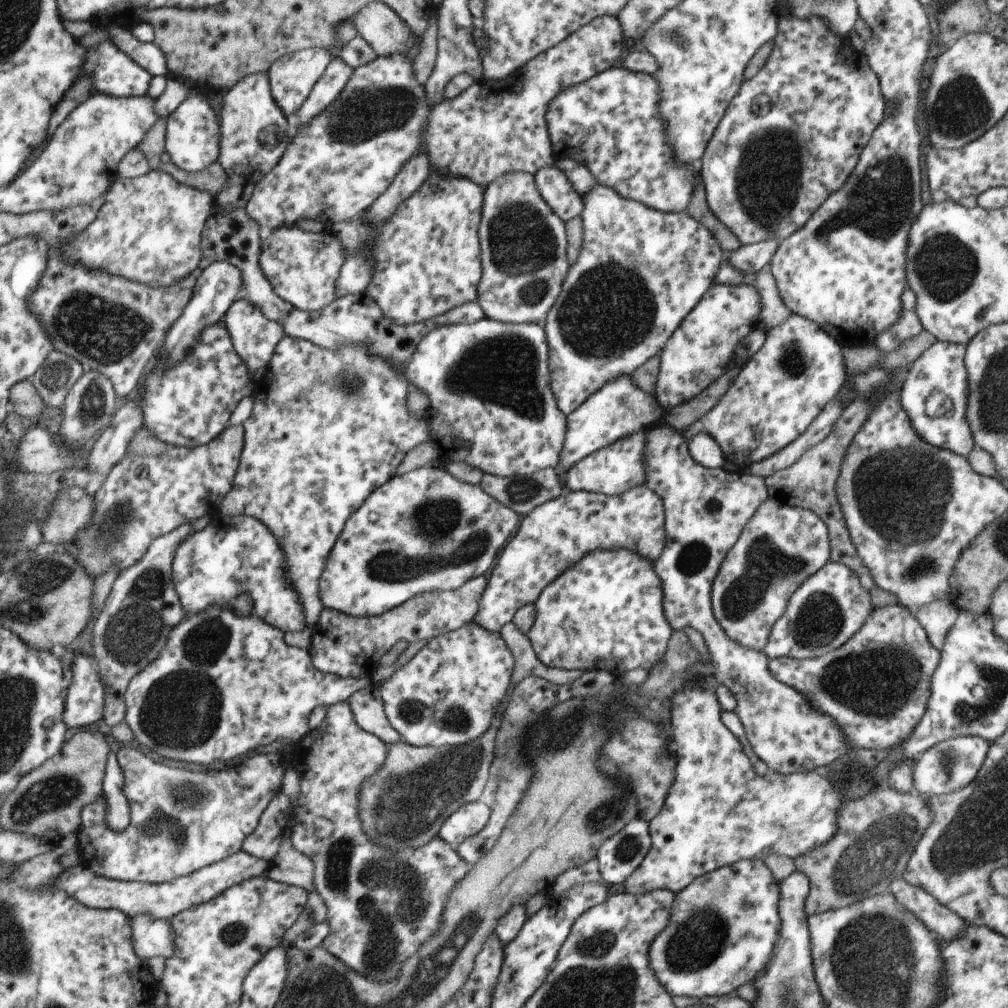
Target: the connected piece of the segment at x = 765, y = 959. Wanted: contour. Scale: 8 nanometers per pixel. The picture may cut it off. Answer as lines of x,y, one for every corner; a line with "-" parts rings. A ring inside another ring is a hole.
740,860
696,878
676,894
668,926
648,948
648,962
656,980
673,996
688,996
700,1002
712,996
734,995
736,990
758,978
772,960
772,950
780,938
780,882
762,860

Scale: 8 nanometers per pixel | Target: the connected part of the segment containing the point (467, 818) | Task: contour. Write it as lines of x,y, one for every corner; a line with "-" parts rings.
481,801
464,804
442,824
438,837
457,850
466,838
474,836
486,826
490,812
490,805

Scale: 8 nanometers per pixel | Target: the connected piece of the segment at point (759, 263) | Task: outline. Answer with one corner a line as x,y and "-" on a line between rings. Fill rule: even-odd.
762,240
753,244
742,245
734,252
727,254
726,259
736,270
744,274
755,274
767,268
772,256
778,250
779,241

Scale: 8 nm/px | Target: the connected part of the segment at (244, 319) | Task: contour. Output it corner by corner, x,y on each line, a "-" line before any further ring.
241,298
232,304
222,324
231,334
236,352
242,358
244,364
246,364
248,374
254,376
255,379
256,374
258,374
262,368
266,369
269,367
276,346
280,343
280,340
283,340
286,336
284,328
282,328
280,324
268,320
268,317
264,316
264,313
256,304
252,304
252,302
242,300

